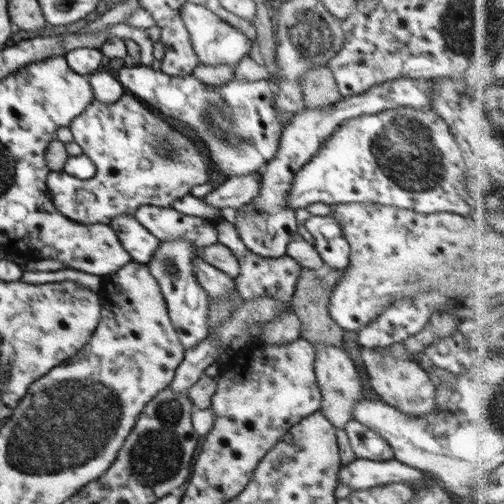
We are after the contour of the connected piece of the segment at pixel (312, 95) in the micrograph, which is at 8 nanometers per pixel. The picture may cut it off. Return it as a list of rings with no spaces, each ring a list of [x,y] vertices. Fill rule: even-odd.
[[[324,64],[314,68],[310,66],[308,70],[304,71],[300,84],[302,84],[303,101],[306,107],[325,110],[326,106],[334,105],[344,99],[338,90],[332,70]]]

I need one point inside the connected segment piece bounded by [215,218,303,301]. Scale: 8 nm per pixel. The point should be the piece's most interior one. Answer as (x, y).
(278, 277)

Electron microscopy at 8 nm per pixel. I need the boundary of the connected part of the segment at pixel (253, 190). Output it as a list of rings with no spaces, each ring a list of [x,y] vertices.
[[[261,171],[227,179],[224,184],[216,187],[202,200],[214,208],[233,208],[239,210],[242,206],[259,194]]]

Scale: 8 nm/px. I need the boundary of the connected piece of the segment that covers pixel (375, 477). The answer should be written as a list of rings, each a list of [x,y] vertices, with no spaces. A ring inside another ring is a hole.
[[[356,458],[342,465],[338,471],[338,483],[348,484],[351,491],[366,490],[391,482],[408,482],[414,487],[424,486],[424,481],[428,477],[428,473],[412,468],[395,458],[389,461]]]

